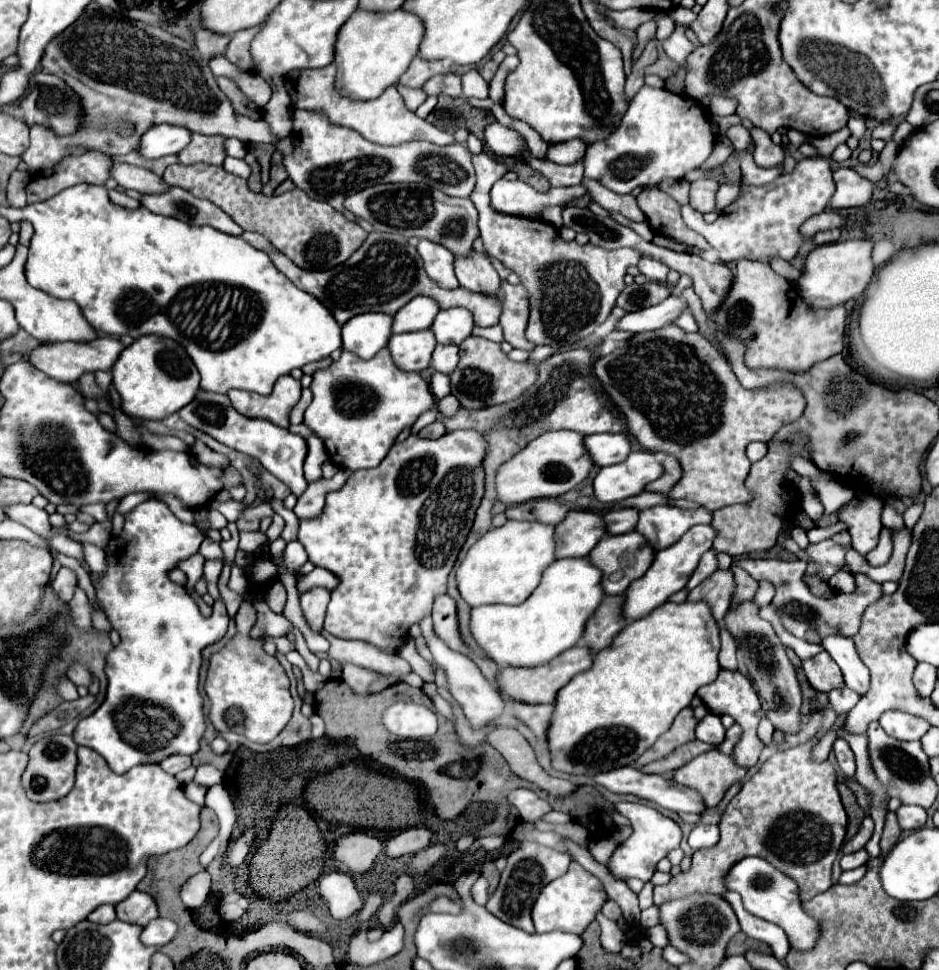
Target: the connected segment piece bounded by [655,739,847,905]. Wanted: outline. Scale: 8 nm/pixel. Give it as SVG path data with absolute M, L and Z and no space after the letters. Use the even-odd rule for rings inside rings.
M817 739L775 753L747 783L743 783L741 791L729 801L721 815L719 843L695 851L687 871L673 875L667 885L657 885L655 905L691 893L723 895L727 891L725 877L729 869L749 855L767 859L773 867L797 879L801 901L809 901L833 885L831 865L847 833L847 813L835 787L835 769L831 763L811 761L815 743Z

